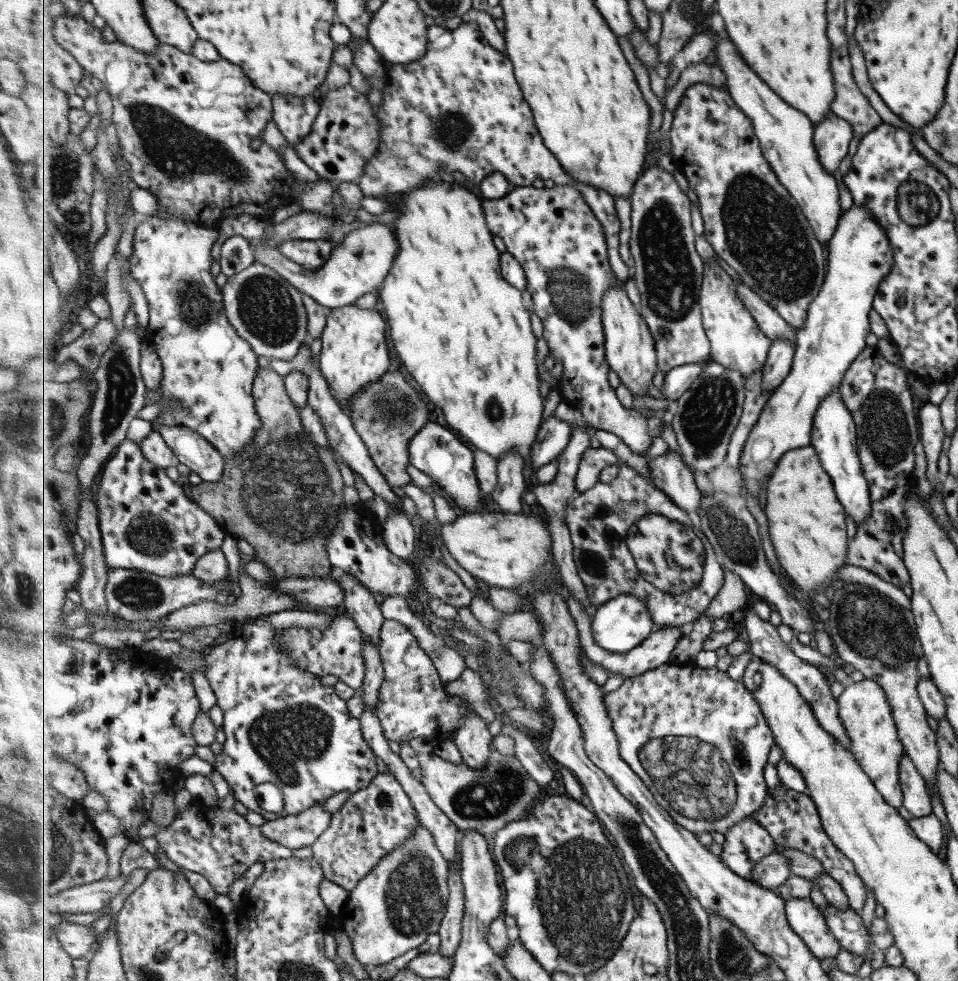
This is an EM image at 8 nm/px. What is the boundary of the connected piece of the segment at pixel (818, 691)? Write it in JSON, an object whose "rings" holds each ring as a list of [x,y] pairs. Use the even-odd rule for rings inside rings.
{"rings":[[[754,611],[746,612],[745,628],[750,642],[749,652],[753,655],[753,658],[764,659],[768,663],[775,665],[779,670],[782,670],[783,674],[800,688],[801,696],[809,703],[821,728],[829,732],[833,738],[836,738],[841,743],[841,746],[844,746],[851,753],[850,746],[848,745],[850,742],[848,742],[847,735],[844,733],[841,721],[836,717],[836,699],[831,697],[829,687],[827,686],[826,676],[828,673],[793,654],[791,643],[781,640],[776,626],[773,626],[768,620],[763,620]]]}

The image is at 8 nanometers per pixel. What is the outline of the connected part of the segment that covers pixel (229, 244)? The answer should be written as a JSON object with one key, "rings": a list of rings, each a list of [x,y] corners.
{"rings":[[[234,236],[228,238],[220,247],[218,264],[220,271],[227,276],[239,274],[256,262],[254,252],[248,238]]]}

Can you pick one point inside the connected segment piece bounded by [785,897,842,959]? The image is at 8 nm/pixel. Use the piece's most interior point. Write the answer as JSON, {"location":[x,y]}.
{"location":[804,917]}

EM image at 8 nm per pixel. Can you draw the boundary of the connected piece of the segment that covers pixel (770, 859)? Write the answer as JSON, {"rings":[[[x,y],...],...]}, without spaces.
{"rings":[[[773,853],[765,856],[752,870],[752,880],[766,889],[776,891],[793,875],[790,862],[783,854]]]}

